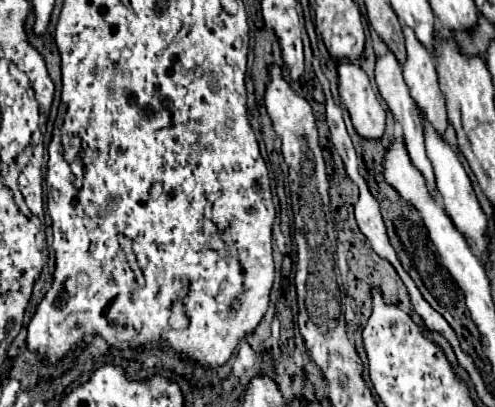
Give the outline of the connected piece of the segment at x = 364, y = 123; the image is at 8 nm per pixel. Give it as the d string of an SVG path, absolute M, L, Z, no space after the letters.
M343 62L337 68L339 76L339 100L347 106L351 122L359 136L381 138L385 130L385 110L379 104L367 74L351 62Z

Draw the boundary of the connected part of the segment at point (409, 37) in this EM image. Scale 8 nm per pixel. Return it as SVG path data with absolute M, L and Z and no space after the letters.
M403 26L407 58L403 62L403 76L411 90L413 100L417 102L419 110L431 120L433 128L443 136L447 128L447 112L445 100L439 92L439 82L435 76L435 62L431 52L417 40L409 26Z

